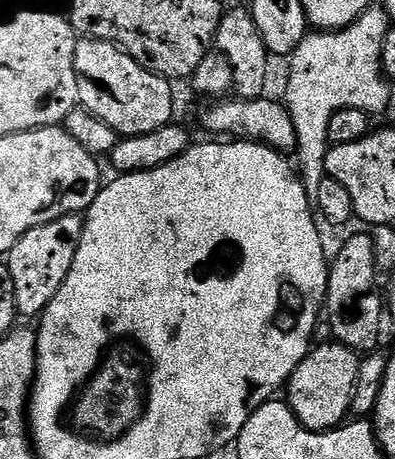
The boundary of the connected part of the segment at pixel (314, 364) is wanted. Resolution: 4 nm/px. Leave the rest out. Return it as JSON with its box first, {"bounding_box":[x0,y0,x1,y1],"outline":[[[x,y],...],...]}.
{"bounding_box":[287,343,359,433],"outline":[[[328,343],[329,345],[314,344],[309,350],[309,354],[299,363],[299,367],[289,376],[287,382],[287,404],[293,410],[293,414],[299,419],[299,423],[304,429],[311,430],[312,433],[323,433],[331,429],[336,429],[350,416],[349,408],[351,399],[355,391],[355,379],[359,375],[359,357],[352,349],[345,345]]]}

